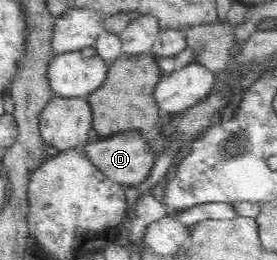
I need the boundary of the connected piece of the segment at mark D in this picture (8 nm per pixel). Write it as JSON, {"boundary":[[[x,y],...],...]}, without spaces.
{"boundary":[[[129,129],[88,143],[83,147],[83,154],[109,180],[126,186],[136,186],[149,177],[157,159],[157,155],[154,155],[148,143],[149,141],[145,141],[139,130]]]}

